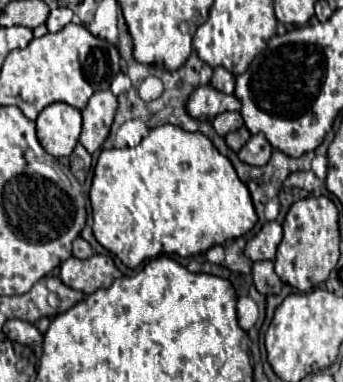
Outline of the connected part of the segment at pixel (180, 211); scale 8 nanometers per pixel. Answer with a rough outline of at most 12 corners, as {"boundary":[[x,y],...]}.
{"boundary":[[204,134],[102,150],[96,240],[128,268],[258,220]]}

